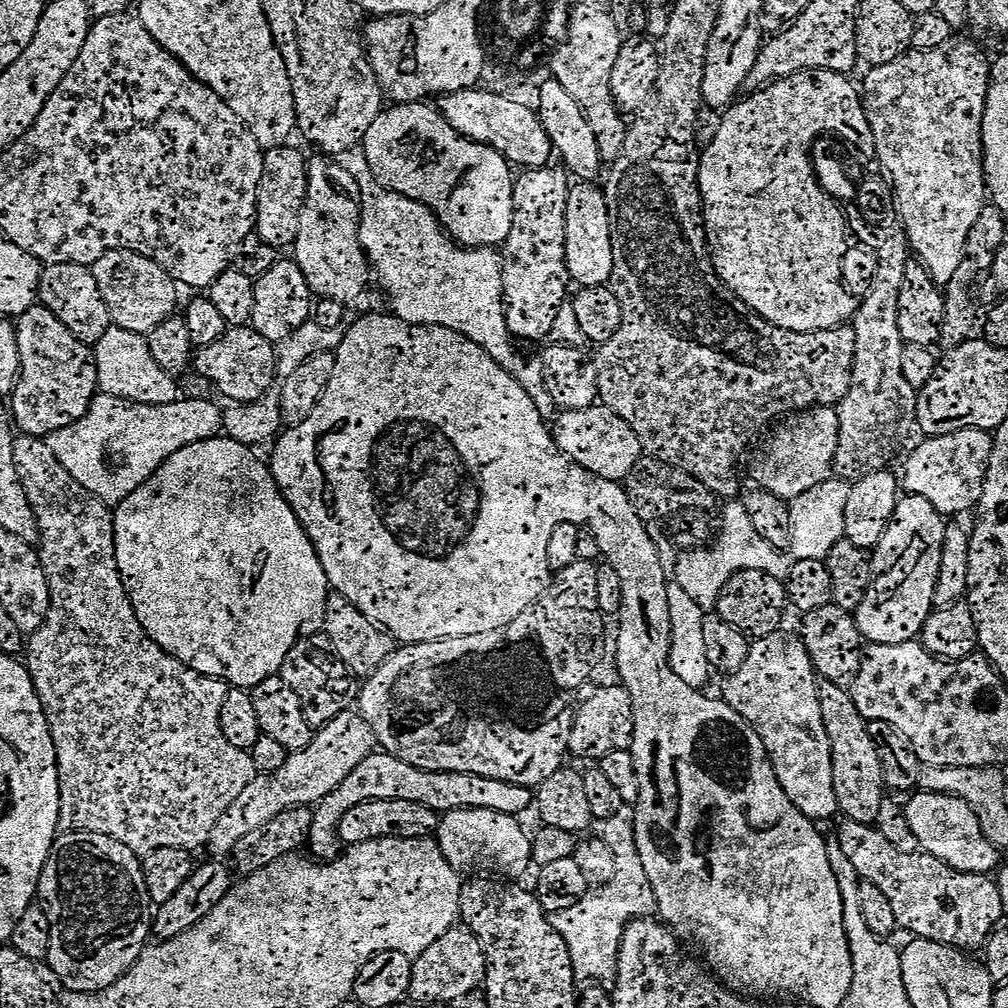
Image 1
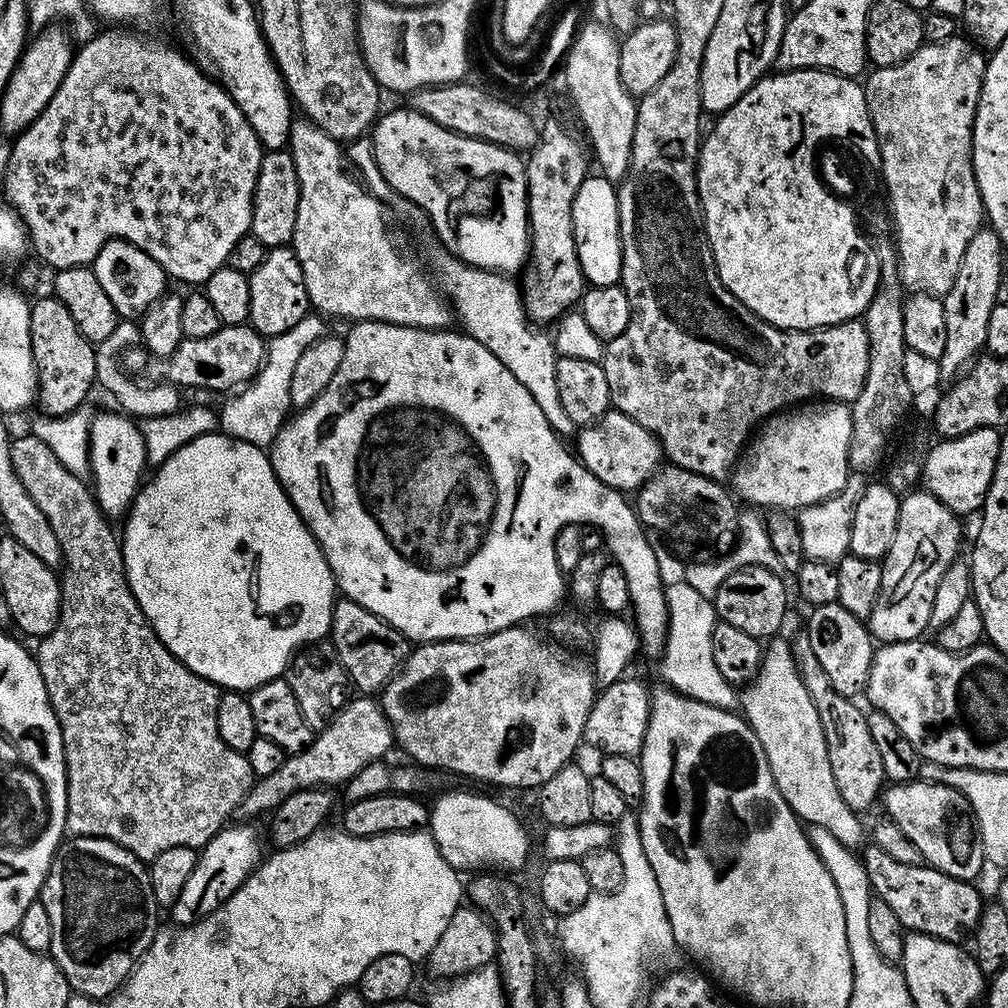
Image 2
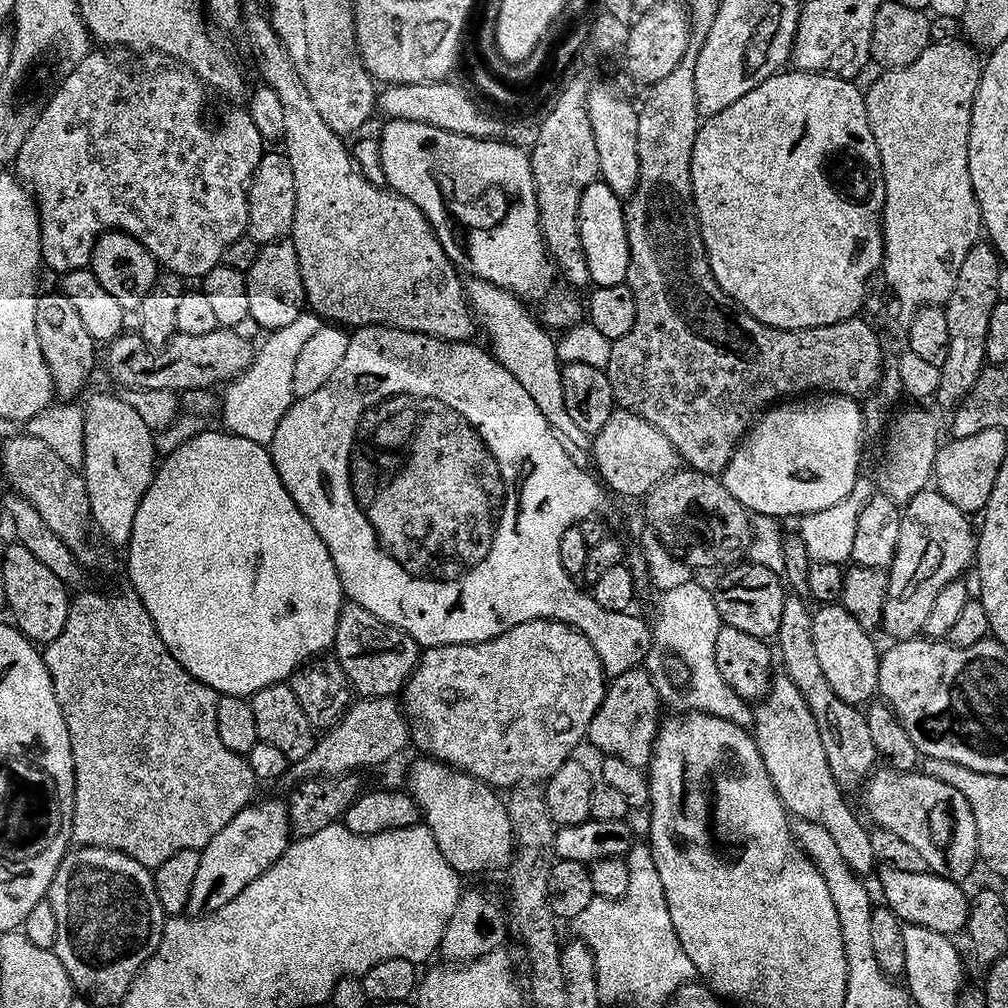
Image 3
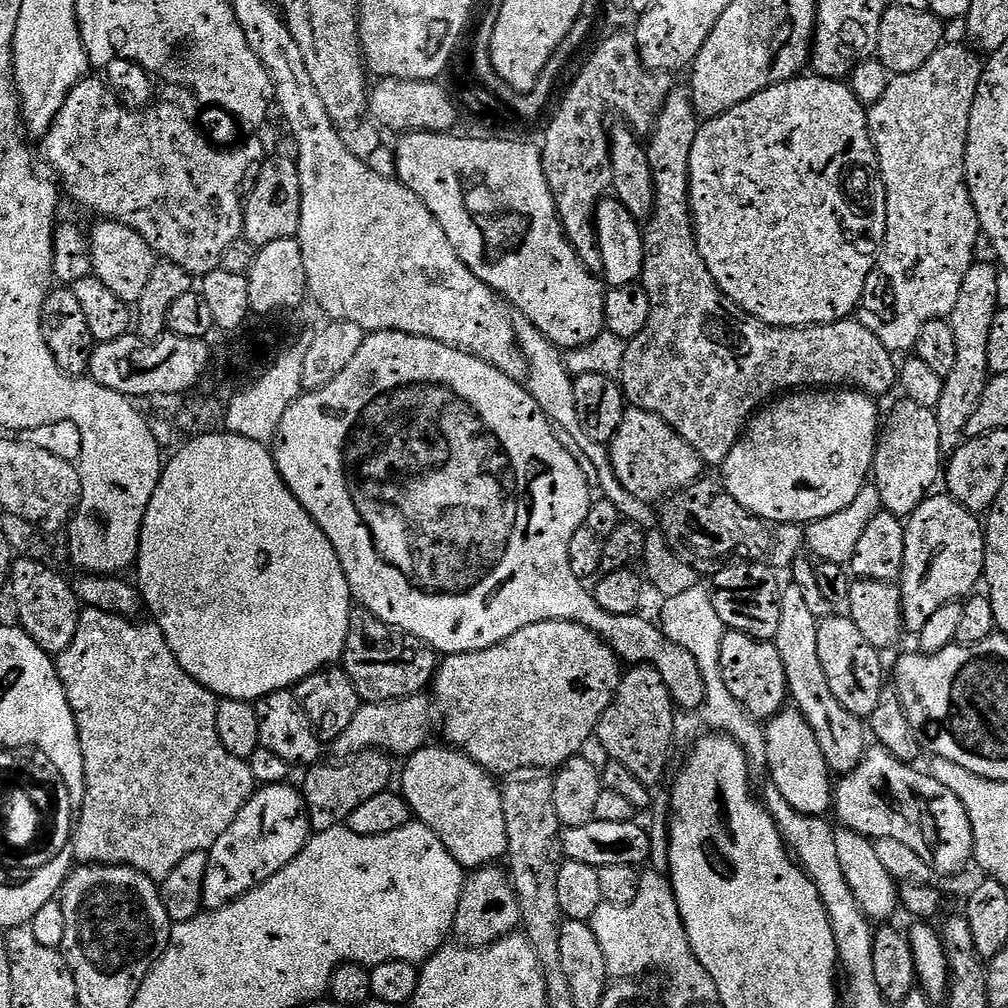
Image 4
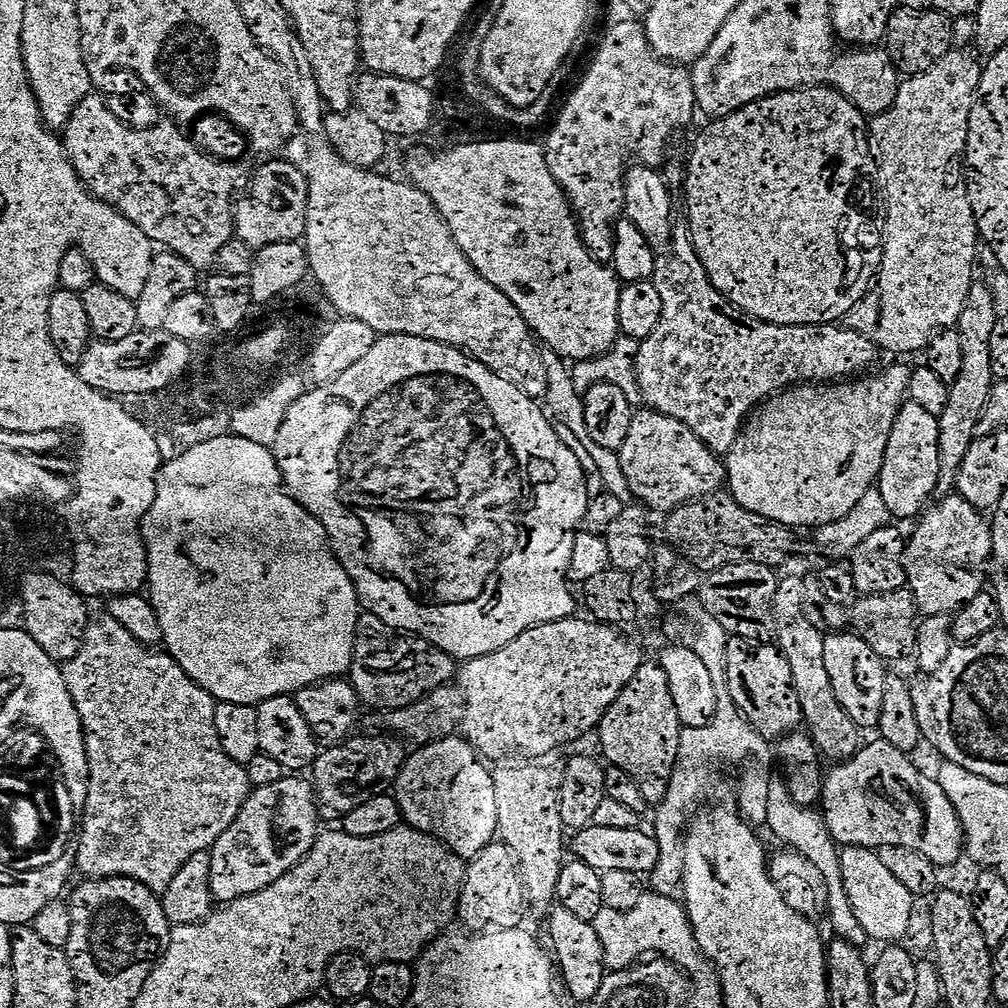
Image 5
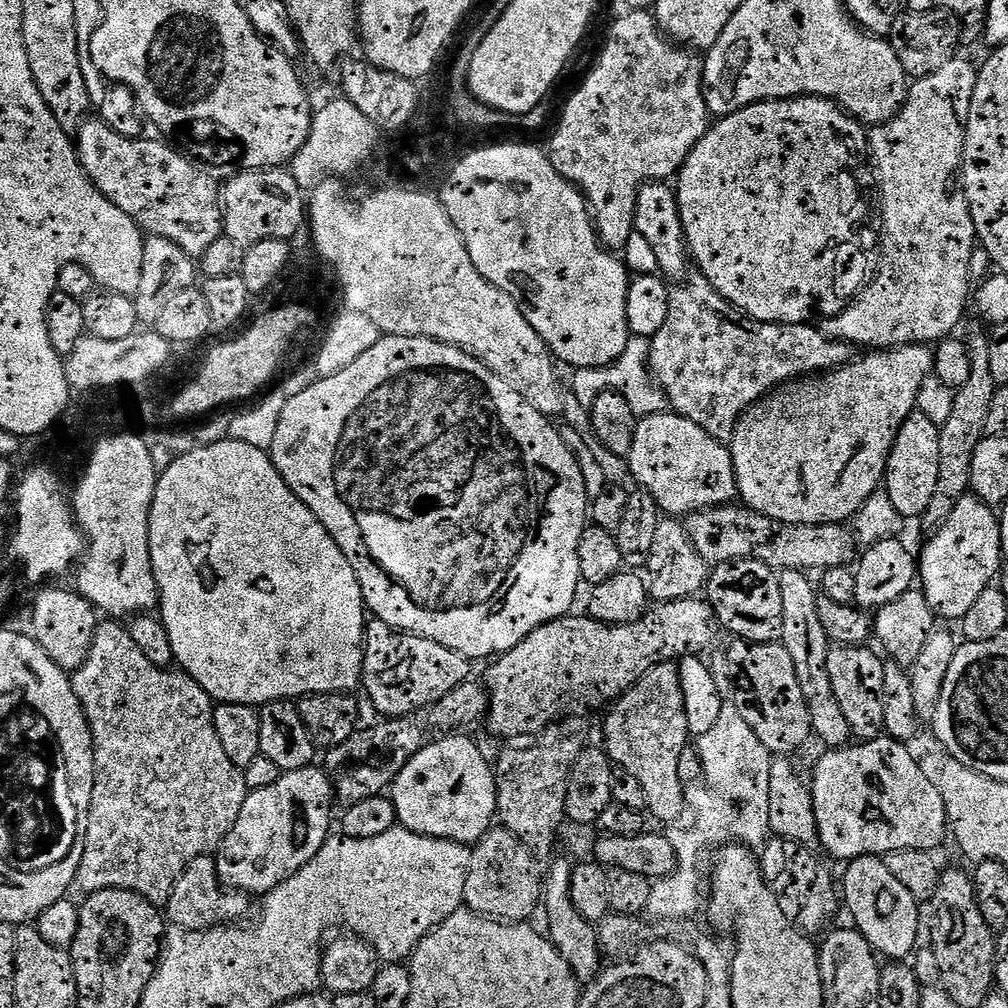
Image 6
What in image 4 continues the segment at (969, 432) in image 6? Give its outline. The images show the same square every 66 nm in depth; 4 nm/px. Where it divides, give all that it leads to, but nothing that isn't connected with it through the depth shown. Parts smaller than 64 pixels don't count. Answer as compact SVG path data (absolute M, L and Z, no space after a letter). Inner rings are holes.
M973 262L970 270L966 270L966 278L962 278L962 291L958 294L958 303L954 305L950 317L958 358L954 362L954 370L950 370L950 374L943 377L942 398L934 409L938 418L938 438L942 438L940 451L944 454L955 452L965 439L964 431L970 420L970 414L974 414L990 379L986 350L990 343L990 326L994 326L994 314L1000 308L998 302L1000 272L997 265L992 264Z

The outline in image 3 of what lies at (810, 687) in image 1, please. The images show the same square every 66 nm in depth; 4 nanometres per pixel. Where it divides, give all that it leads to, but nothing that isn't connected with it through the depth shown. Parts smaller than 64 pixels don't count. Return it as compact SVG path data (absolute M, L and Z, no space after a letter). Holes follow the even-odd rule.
M780 674L773 679L768 695L763 701L757 703L754 708L755 723L754 735L756 745L762 754L762 762L766 762L766 770L774 782L774 790L779 794L780 801L796 820L814 822L814 826L822 826L829 832L830 838L846 858L846 866L850 866L861 878L868 878L868 875L875 873L878 868L878 861L874 854L874 845L870 838L872 832L864 829L865 821L852 813L852 808L847 804L844 789L834 782L834 774L830 774L830 762L826 762L826 750L822 746L822 734L818 734L818 722L814 722L814 714L810 706L806 706L806 698L794 682L790 682L787 674Z

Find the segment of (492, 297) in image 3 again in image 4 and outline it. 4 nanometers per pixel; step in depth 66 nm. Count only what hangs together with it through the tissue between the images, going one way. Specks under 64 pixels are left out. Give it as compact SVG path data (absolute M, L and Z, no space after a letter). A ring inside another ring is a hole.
M517 319L514 327L516 329L516 342L520 346L520 352L524 355L524 363L528 365L526 387L529 394L534 398L534 402L538 402L538 406L544 411L548 420L563 425L563 428L571 433L572 437L575 437L576 444L583 449L586 458L596 468L598 473L596 488L599 495L616 507L623 521L637 525L645 532L657 529L659 527L659 513L646 501L634 498L617 481L617 476L612 470L611 460L608 456L608 448L588 438L586 430L582 430L582 422L578 422L578 409L574 406L574 386L572 385L574 376L568 372L567 366L564 364L561 349L549 342L528 320Z

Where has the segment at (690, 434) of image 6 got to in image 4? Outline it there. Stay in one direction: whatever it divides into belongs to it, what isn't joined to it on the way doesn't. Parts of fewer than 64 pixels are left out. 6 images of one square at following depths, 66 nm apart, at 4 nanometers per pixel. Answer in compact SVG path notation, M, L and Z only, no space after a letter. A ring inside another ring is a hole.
M631 406L625 407L622 426L618 426L618 434L614 434L608 456L617 481L634 498L640 498L651 506L656 504L655 500L663 501L689 487L701 479L706 471L706 465L694 446L690 446L690 442L678 435L663 418Z

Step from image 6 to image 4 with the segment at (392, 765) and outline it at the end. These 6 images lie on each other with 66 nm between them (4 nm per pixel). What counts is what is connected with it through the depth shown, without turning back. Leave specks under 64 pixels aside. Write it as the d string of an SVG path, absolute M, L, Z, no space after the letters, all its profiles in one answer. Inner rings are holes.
M365 750L347 757L343 762L336 762L340 764L317 763L315 766L309 767L303 773L305 776L304 784L302 783L302 795L304 797L304 805L308 811L308 823L311 831L318 833L325 832L331 828L341 827L348 821L350 814L354 814L354 810L358 810L358 806L362 806L362 802L367 802L369 798L374 798L374 794L382 794L389 791L391 784L388 783L392 780L391 762L393 763L385 753L379 750Z

